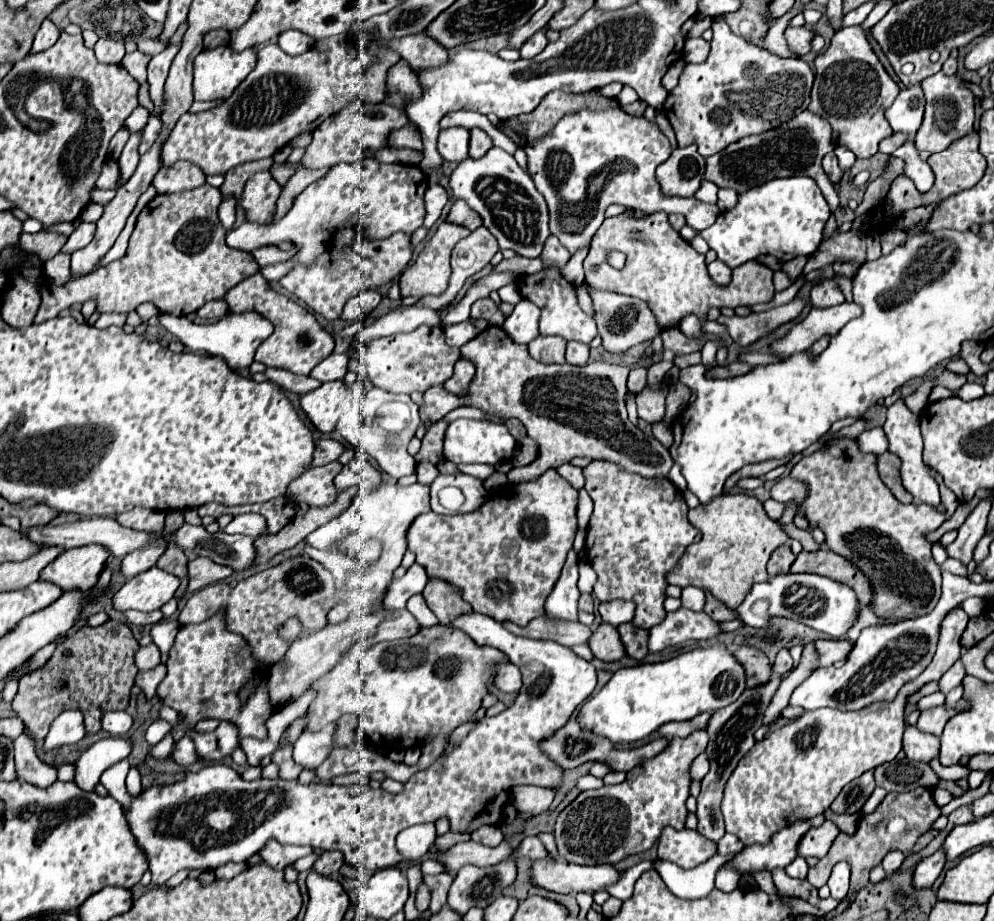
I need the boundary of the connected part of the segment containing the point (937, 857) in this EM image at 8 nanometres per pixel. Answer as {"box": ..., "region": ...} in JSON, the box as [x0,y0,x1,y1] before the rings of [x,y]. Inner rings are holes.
{"box":[912,850,946,890],"region":[[[938,850],[932,856],[920,860],[918,866],[914,868],[914,874],[912,874],[912,888],[914,890],[932,888],[934,880],[940,876],[940,872],[944,868],[944,862],[946,862],[946,858],[944,858],[942,850]]]}

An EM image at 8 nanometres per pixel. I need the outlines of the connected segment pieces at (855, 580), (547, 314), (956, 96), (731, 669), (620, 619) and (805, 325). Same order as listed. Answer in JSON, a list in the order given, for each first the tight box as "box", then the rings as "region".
[{"box":[790,548,870,606],"region":[[[820,548],[816,552],[800,552],[790,566],[790,572],[802,572],[802,570],[812,570],[812,574],[820,574],[826,578],[832,578],[840,584],[846,584],[856,592],[856,598],[860,606],[870,604],[870,584],[862,580],[862,572],[854,568],[848,560],[842,560],[842,556],[830,552],[828,548]]]},{"box":[518,236,596,344],"region":[[[548,236],[544,250],[540,254],[542,264],[546,264],[540,272],[530,274],[530,276],[522,276],[518,278],[518,290],[522,294],[522,298],[530,300],[532,304],[536,304],[542,310],[542,336],[562,336],[564,340],[578,340],[584,344],[590,344],[592,338],[596,336],[596,322],[582,312],[582,308],[578,306],[578,296],[576,296],[576,288],[570,280],[564,278],[562,268],[566,266],[566,262],[570,260],[570,252],[566,252],[566,248],[562,248],[562,244],[558,242],[556,236]]]},{"box":[916,72,974,154],"region":[[[938,72],[922,82],[926,94],[926,112],[920,130],[916,132],[916,150],[936,154],[948,148],[952,140],[958,140],[974,132],[974,94],[962,84],[960,76],[946,76]]]},{"box":[576,646,744,744],"region":[[[712,646],[712,648],[696,648],[690,652],[684,652],[676,658],[670,658],[666,662],[658,664],[640,664],[630,668],[620,668],[614,672],[614,676],[608,680],[608,684],[590,700],[586,700],[576,716],[576,722],[598,736],[608,738],[612,744],[630,744],[636,740],[646,738],[656,728],[660,728],[666,722],[678,720],[690,720],[702,712],[716,712],[734,700],[744,692],[744,672],[740,662],[724,648],[724,646]]]},{"box":[600,600,634,626],"region":[[[612,600],[606,604],[600,604],[600,616],[604,622],[612,626],[620,626],[624,622],[632,622],[634,618],[634,604],[624,600]]]},{"box":[770,302,862,356],"region":[[[842,302],[832,308],[812,308],[810,314],[802,322],[794,324],[784,338],[770,344],[770,352],[780,356],[802,352],[824,334],[834,336],[842,326],[846,326],[852,318],[858,318],[860,314],[862,308],[854,302]]]}]

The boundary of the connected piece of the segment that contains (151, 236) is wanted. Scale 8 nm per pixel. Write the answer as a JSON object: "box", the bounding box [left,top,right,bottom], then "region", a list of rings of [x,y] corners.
{"box":[34,184,258,324],"region":[[[210,184],[182,194],[156,196],[140,212],[126,254],[66,286],[50,284],[34,322],[42,324],[48,318],[56,318],[60,310],[92,298],[100,314],[130,312],[142,302],[152,302],[160,312],[174,316],[188,316],[206,302],[224,298],[230,288],[256,274],[258,266],[250,252],[234,250],[226,244],[226,232],[218,220],[220,202],[220,190]]]}

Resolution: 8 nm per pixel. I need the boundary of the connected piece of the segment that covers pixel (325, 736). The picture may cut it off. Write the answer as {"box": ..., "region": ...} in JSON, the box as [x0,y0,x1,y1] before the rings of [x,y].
{"box":[294,724,338,770],"region":[[[326,724],[318,732],[302,732],[302,736],[294,744],[294,762],[308,770],[316,770],[334,750],[334,738],[336,738],[338,724]]]}

